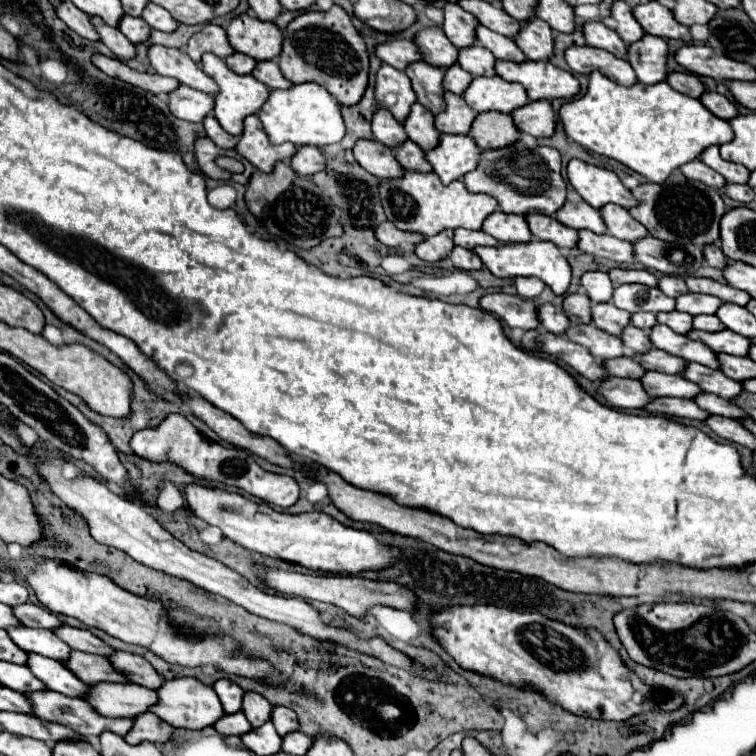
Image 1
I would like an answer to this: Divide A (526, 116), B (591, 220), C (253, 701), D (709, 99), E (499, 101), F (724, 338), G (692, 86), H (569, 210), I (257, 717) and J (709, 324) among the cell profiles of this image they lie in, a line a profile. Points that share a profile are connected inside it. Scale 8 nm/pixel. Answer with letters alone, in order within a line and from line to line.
A
B H
C I
D
E
F
G
J

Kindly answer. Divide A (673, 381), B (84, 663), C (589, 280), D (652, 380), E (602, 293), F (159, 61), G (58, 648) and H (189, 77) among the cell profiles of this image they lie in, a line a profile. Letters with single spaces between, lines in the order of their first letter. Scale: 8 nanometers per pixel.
A D
B
C E
F H
G

